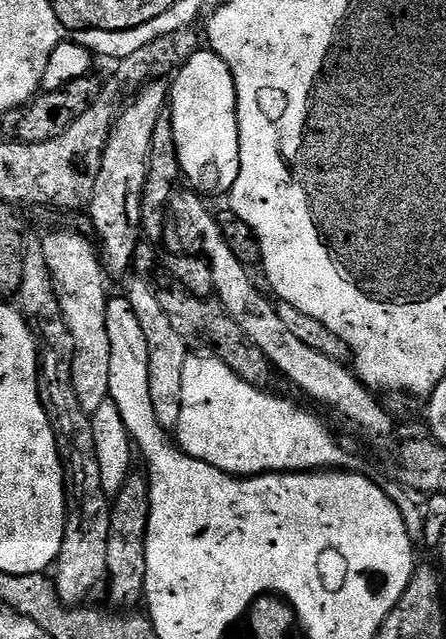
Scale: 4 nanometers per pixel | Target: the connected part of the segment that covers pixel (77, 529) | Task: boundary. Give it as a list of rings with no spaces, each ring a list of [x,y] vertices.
[[[27,242],[22,260],[24,269],[16,303],[38,338],[38,396],[54,430],[56,445],[62,458],[62,472],[66,482],[66,510],[69,512],[66,517],[64,541],[56,560],[58,575],[55,574],[53,580],[63,603],[82,605],[87,602],[86,594],[106,578],[112,499],[100,481],[98,437],[92,433],[91,416],[80,405],[76,389],[72,389],[74,346],[68,333],[68,325],[64,322],[60,301],[54,292],[54,278],[48,269],[41,242]]]

